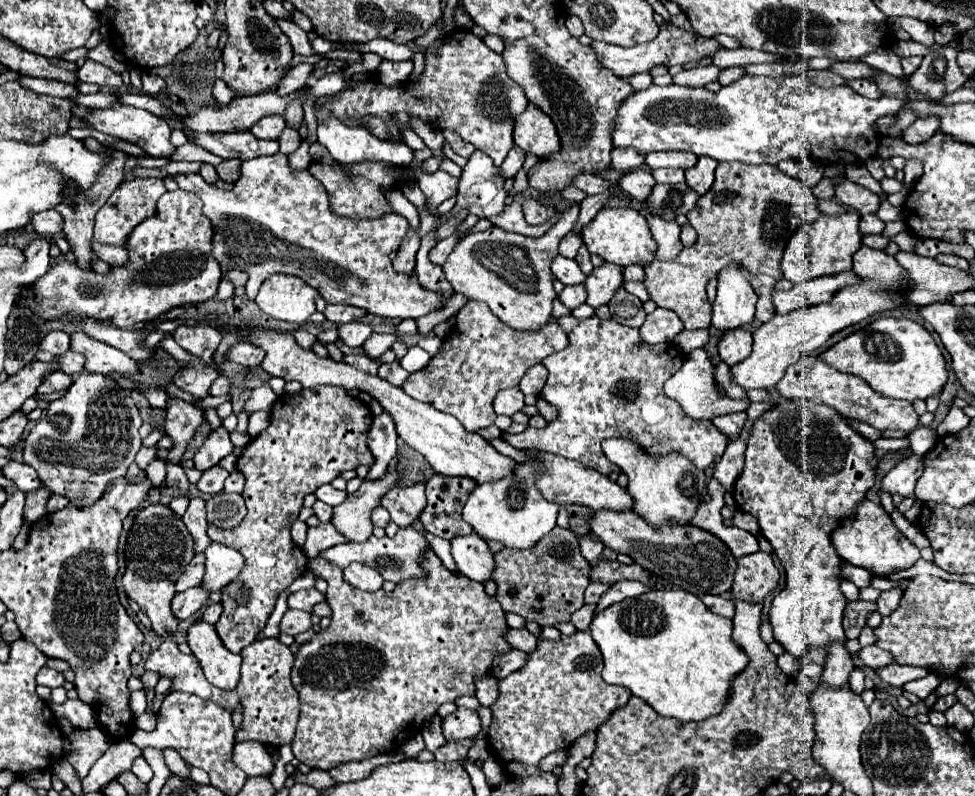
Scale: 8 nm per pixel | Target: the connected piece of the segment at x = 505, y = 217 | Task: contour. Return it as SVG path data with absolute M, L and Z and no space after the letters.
M514 201L510 203L510 205L506 205L504 211L502 211L500 215L496 215L492 221L494 221L496 227L500 227L500 229L504 229L504 231L514 231L514 233L522 233L524 236L538 238L556 224L561 214L561 211L557 211L554 217L548 222L543 223L541 228L538 228L537 226L526 223L522 205L520 205L520 202Z

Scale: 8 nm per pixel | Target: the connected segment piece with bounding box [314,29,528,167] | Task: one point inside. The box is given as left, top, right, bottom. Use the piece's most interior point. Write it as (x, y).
(465, 87)

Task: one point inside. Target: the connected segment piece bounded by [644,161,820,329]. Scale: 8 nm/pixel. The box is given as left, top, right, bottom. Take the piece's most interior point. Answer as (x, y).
(747, 217)

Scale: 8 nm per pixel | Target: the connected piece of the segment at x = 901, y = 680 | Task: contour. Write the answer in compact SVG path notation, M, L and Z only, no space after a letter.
M892 663L892 665L886 665L882 669L876 671L884 683L892 685L892 687L902 687L904 683L908 681L914 681L914 679L922 679L928 675L928 671L924 667L916 667L916 665L898 665L898 663Z

